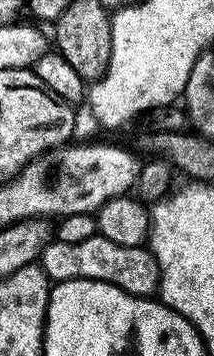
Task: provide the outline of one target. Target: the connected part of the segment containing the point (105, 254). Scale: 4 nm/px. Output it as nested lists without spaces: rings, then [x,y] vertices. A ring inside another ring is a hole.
[[[100,233],[82,244],[62,244],[55,240],[40,253],[38,265],[44,270],[49,283],[69,282],[75,278],[89,278],[95,282],[109,282],[128,294],[152,296],[160,285],[160,269],[151,249],[144,246],[123,246],[106,240]]]

